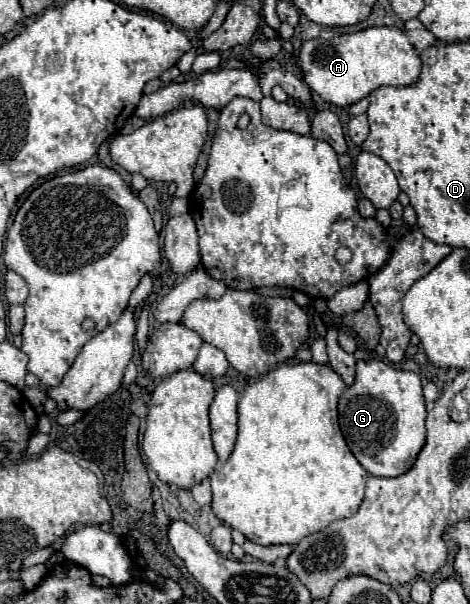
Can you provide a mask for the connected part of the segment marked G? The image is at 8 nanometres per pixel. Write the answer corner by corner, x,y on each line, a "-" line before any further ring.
379,359
359,361
355,383
339,399
343,437
357,461
377,477
399,477
413,467
427,437
425,415
419,375
395,369
391,363

